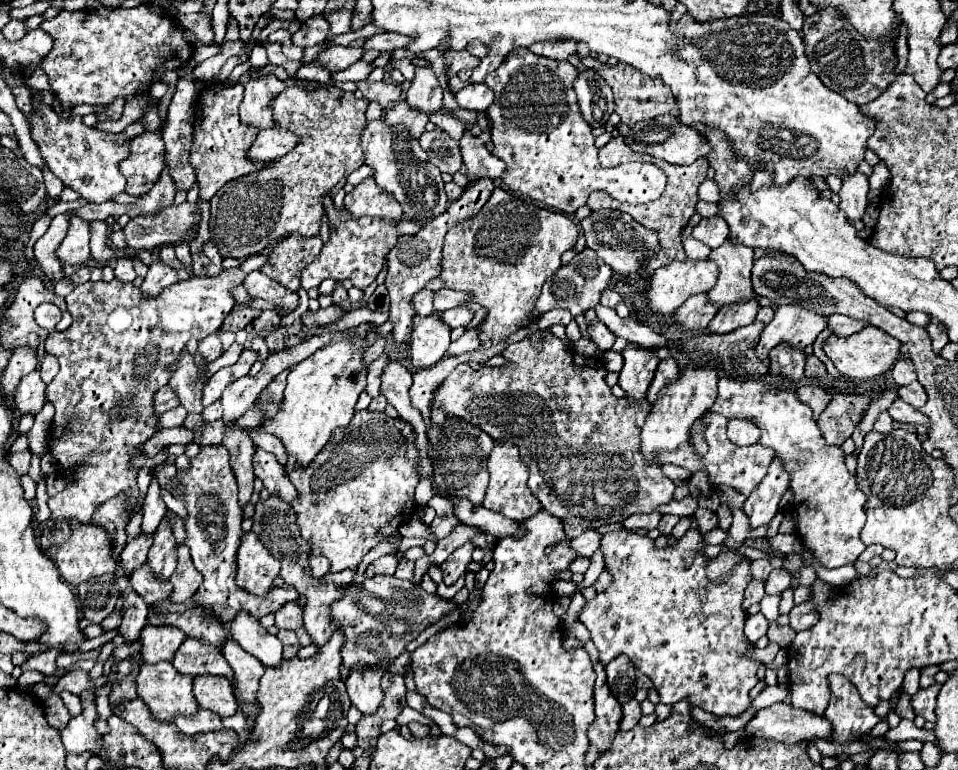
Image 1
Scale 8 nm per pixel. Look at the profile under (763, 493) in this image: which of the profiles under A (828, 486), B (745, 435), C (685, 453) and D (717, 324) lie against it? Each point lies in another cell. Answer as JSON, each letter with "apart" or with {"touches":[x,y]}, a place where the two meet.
{"A":{"touches":[785,468]},"B":"apart","C":{"touches":[763,477]},"D":"apart"}

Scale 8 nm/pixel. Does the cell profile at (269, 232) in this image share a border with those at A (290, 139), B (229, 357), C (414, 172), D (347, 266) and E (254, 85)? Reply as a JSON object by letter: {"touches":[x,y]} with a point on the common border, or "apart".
{"A":{"touches":[294,146]},"B":"apart","C":{"touches":[360,143]},"D":{"touches":[321,201]},"E":{"touches":[277,95]}}

